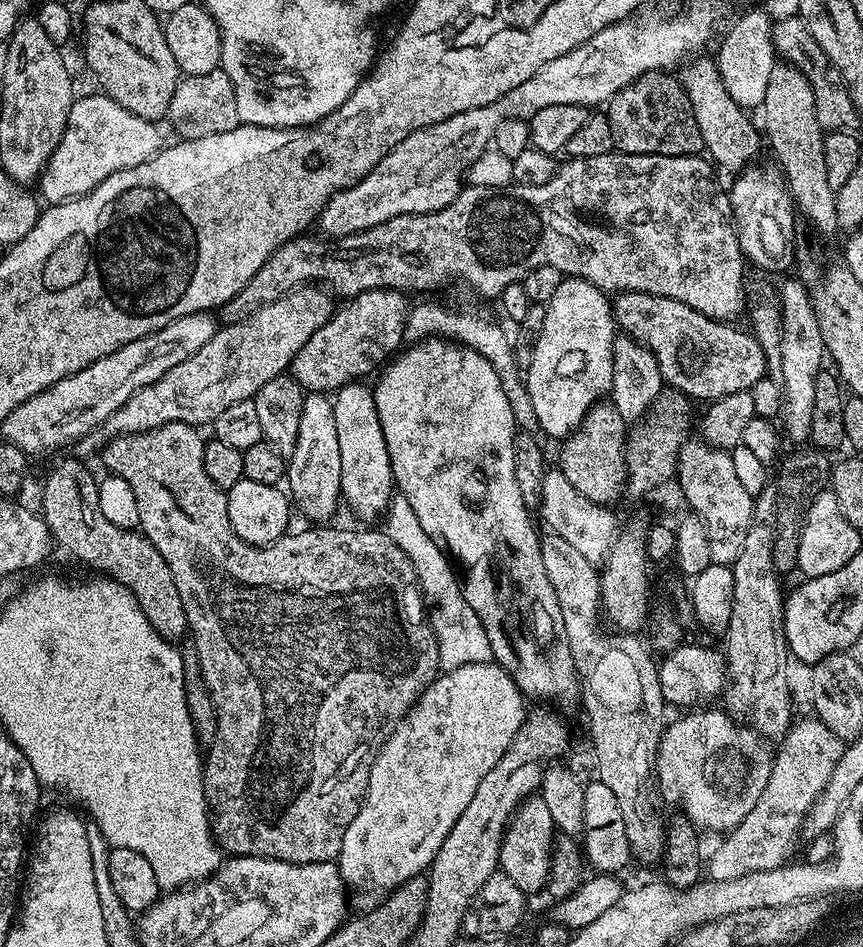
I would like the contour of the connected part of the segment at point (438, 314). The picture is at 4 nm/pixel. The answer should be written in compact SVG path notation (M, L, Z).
M420 304L417 308L415 305L409 311L406 325L407 339L412 342L420 342L431 337L433 335L432 324L434 327L440 328L441 334L439 333L439 335L441 337L451 338L465 348L473 348L475 352L487 358L490 366L494 366L494 370L502 382L502 390L506 390L506 398L510 402L510 410L514 410L517 425L529 433L539 433L540 423L534 414L534 402L530 402L525 377L513 358L513 341L510 339L509 333L504 333L496 324L490 324L486 320L479 320L476 316L467 316L464 312L451 312L448 308L436 308L432 312L430 305Z

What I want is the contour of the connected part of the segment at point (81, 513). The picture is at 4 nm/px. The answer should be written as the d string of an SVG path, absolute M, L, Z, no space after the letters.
M64 460L54 465L44 480L44 497L38 508L53 541L82 563L98 568L102 571L99 573L107 574L115 583L130 589L142 614L146 614L146 622L154 626L163 640L183 641L188 632L188 619L186 610L182 610L182 598L178 598L178 586L174 586L170 566L143 534L130 528L119 528L102 514L97 485L88 484L88 472L79 464L81 461L76 460Z

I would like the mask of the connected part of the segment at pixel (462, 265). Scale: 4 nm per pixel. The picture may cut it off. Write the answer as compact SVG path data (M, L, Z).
M613 150L606 154L598 154L598 158L569 159L567 163L561 163L557 167L555 175L545 185L512 186L509 188L464 186L454 198L454 202L450 202L450 206L446 206L442 210L434 210L426 214L402 214L390 218L370 230L355 232L352 236L332 238L327 242L323 239L320 239L321 241L315 240L312 234L295 236L293 240L287 240L278 250L274 250L274 254L270 254L270 258L266 258L266 262L262 262L258 274L254 274L254 278L250 278L250 282L246 282L246 286L242 286L242 290L238 290L238 294L234 294L234 298L230 298L225 304L220 305L218 309L219 323L221 325L241 324L246 318L253 316L262 306L282 298L288 292L295 292L301 286L323 285L333 297L351 298L360 292L369 292L375 288L395 288L397 290L417 288L418 291L424 292L427 288L440 288L443 284L450 283L451 280L461 280L462 283L469 284L480 296L499 298L502 290L506 290L506 286L521 283L524 276L530 274L530 270L547 264L554 266L554 270L558 270L565 277L578 276L580 279L598 286L608 294L645 292L655 296L665 296L666 298L674 298L678 302L686 302L686 306L690 306L715 320L735 321L735 316L739 314L740 307L744 304L743 284L746 261L732 223L732 208L728 204L728 192L725 189L716 188L716 180L712 177L713 165L703 155L647 156L646 154L630 154L629 152Z

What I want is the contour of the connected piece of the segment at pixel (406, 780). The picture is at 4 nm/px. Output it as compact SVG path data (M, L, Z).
M495 662L463 664L457 668L447 669L443 674L437 675L431 686L416 699L412 709L404 715L399 726L384 739L384 745L380 747L378 758L370 770L368 789L364 795L364 801L360 804L358 814L354 814L354 822L350 822L350 826L346 826L346 834L342 838L342 850L338 857L340 877L351 887L353 884L356 888L391 890L410 878L427 873L428 869L432 867L442 842L446 842L446 834L450 834L454 822L458 822L462 810L466 810L470 798L474 798L474 790L478 790L478 782L482 782L482 778L486 778L486 774L490 774L490 770L494 770L498 758L502 758L502 754L506 754L506 746L510 746L514 734L518 734L526 715L524 704L526 705L524 693L521 692L520 687L514 682L514 678L510 678L510 674L501 664Z

